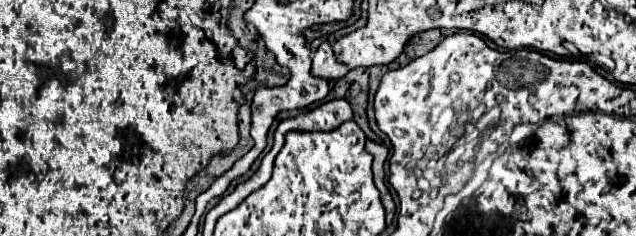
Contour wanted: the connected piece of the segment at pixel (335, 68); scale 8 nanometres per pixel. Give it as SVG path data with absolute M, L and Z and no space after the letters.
M324 41L312 55L312 73L326 77L326 79L340 79L348 73L348 67L344 67L342 63L336 63L332 45L328 41Z

